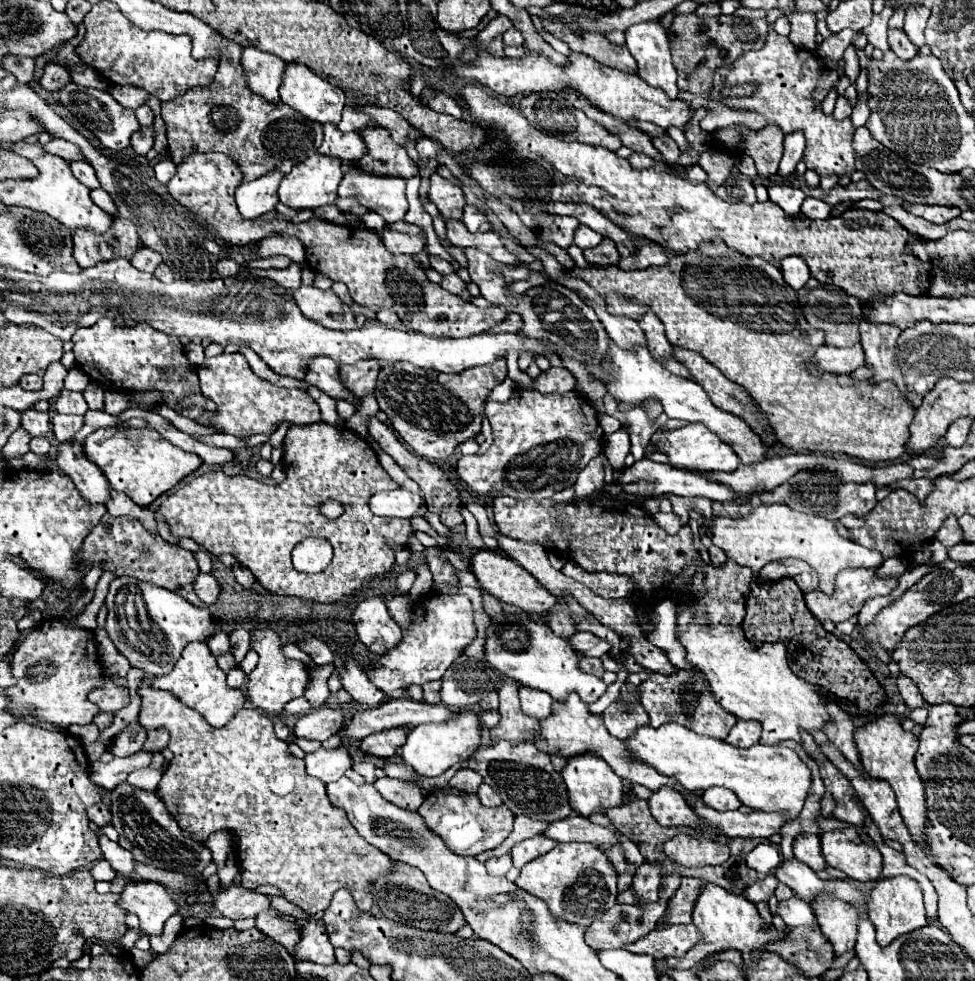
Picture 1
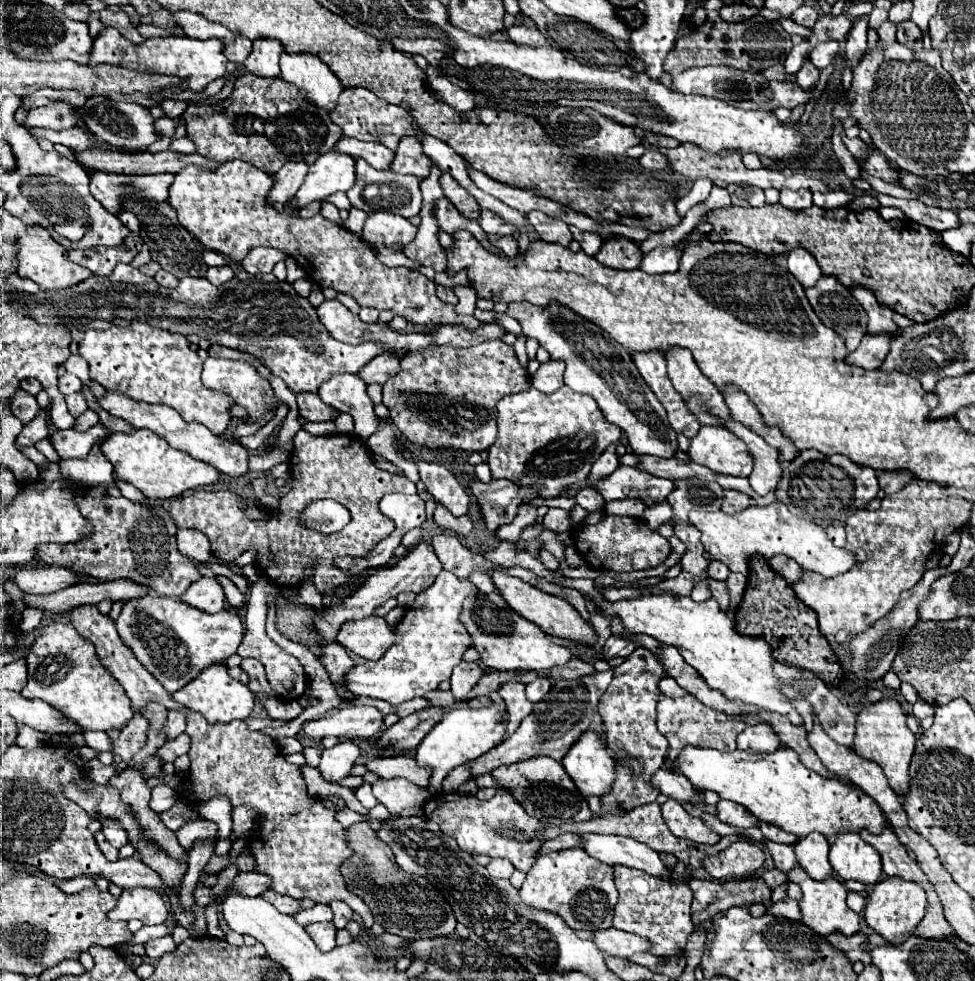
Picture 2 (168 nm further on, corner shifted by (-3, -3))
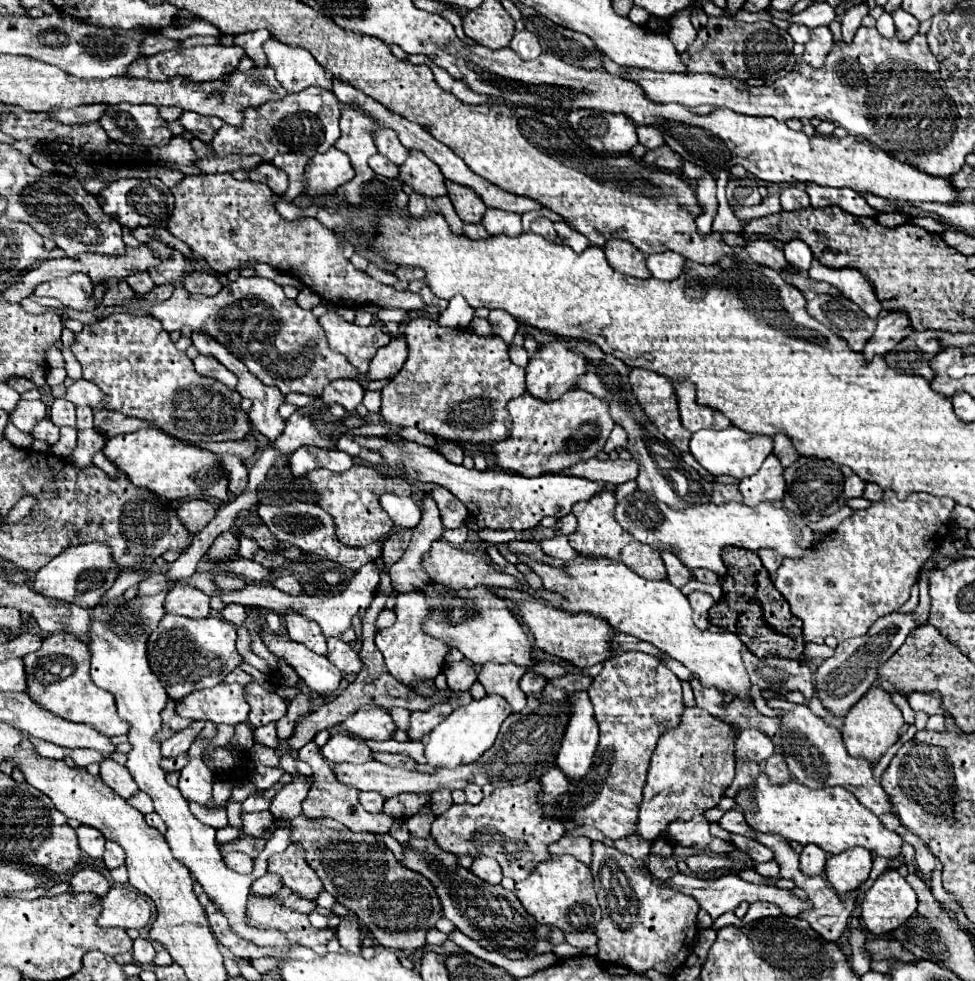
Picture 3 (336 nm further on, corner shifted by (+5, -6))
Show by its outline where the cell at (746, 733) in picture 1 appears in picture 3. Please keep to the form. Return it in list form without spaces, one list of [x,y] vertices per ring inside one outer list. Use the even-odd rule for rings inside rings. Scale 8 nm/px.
[[[757,729],[739,731],[735,741],[735,755],[739,761],[755,761],[763,765],[773,753],[775,753],[775,745],[765,733]]]

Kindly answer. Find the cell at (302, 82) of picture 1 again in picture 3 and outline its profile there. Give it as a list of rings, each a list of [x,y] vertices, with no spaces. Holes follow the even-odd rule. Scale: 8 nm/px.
[[[269,39],[269,43],[265,43],[265,53],[269,65],[277,73],[277,81],[289,93],[303,91],[311,85],[321,89],[333,87],[331,75],[313,59],[313,55],[307,49],[295,49],[275,39]]]

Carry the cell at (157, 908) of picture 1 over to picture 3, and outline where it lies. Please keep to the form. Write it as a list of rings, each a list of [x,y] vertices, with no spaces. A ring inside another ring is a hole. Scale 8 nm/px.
[[[111,887],[103,897],[103,913],[97,923],[101,927],[143,929],[151,919],[147,899],[131,887]]]

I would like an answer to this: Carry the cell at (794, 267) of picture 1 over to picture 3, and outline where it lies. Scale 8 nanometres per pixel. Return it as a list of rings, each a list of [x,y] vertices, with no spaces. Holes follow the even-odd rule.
[[[789,241],[783,245],[783,253],[787,263],[797,271],[797,273],[807,273],[813,257],[811,249],[803,241]]]

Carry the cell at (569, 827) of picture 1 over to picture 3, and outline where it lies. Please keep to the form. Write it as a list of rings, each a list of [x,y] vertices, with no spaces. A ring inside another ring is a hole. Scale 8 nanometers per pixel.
[[[649,873],[649,877],[659,883],[659,885],[665,885],[665,887],[671,887],[675,891],[681,891],[685,895],[691,895],[699,905],[701,909],[705,909],[713,919],[717,919],[719,915],[727,913],[727,911],[735,911],[743,901],[747,903],[755,903],[755,901],[771,901],[775,905],[781,907],[783,915],[789,915],[789,917],[797,917],[805,907],[809,907],[809,901],[801,901],[797,897],[793,897],[789,891],[781,891],[777,887],[771,887],[771,885],[753,885],[753,883],[747,883],[743,881],[739,875],[735,873],[727,873],[727,875],[721,875],[717,879],[701,879],[701,877],[695,877],[695,875],[685,875],[685,873],[675,873],[671,879],[659,879],[655,875]]]

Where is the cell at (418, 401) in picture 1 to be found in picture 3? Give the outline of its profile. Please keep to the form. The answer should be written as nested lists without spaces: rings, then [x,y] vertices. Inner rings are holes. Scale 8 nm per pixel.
[[[429,317],[411,319],[403,335],[409,357],[403,369],[381,389],[381,415],[389,427],[417,427],[419,431],[457,445],[493,445],[509,435],[511,419],[505,403],[525,393],[525,369],[511,363],[509,347],[501,337],[481,337],[469,329],[445,329]]]

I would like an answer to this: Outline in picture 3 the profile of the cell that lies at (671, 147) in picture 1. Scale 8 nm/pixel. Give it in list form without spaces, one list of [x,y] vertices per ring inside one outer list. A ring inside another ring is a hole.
[[[637,127],[637,137],[639,137],[639,143],[645,145],[647,149],[657,149],[665,143],[657,127]]]

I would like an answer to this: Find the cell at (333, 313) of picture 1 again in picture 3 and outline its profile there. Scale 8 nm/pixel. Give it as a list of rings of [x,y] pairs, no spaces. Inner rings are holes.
[[[337,313],[321,315],[319,325],[327,335],[329,347],[337,353],[343,353],[349,363],[353,363],[361,373],[367,371],[369,361],[373,359],[377,349],[391,341],[391,337],[383,333],[379,325],[359,327],[355,323],[345,321]]]

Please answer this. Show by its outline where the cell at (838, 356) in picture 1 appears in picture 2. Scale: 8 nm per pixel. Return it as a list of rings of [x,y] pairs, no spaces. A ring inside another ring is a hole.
[[[883,332],[883,334],[865,334],[859,348],[855,352],[851,352],[845,360],[853,366],[861,366],[865,370],[877,370],[885,356],[889,354],[889,342],[891,342],[891,334]]]

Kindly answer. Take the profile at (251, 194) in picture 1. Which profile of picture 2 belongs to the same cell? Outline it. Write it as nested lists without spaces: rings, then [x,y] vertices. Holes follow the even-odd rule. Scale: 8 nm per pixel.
[[[287,162],[277,174],[275,174],[275,186],[269,192],[267,200],[273,202],[287,202],[295,196],[299,186],[303,184],[303,178],[307,174],[307,164],[305,162]]]

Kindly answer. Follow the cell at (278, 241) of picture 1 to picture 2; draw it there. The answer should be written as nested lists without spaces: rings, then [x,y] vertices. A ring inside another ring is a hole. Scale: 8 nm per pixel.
[[[253,248],[247,258],[241,262],[243,270],[249,274],[259,274],[259,272],[271,272],[273,266],[279,260],[285,260],[287,256],[277,252],[275,248]]]

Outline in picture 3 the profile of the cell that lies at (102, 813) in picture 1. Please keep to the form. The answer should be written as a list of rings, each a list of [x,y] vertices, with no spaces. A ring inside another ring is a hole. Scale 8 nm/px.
[[[107,841],[107,843],[105,843],[103,861],[105,861],[105,865],[107,865],[109,869],[115,869],[115,867],[123,865],[123,863],[125,863],[125,853],[123,853],[121,845],[115,843],[115,841]]]

